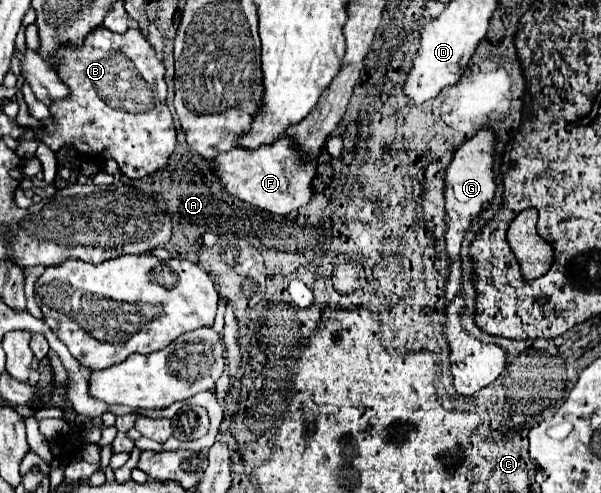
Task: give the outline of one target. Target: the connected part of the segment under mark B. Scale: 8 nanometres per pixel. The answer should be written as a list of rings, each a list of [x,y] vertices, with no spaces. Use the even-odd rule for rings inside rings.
[[[97,27],[85,39],[83,49],[61,49],[59,57],[61,63],[55,65],[55,71],[71,89],[71,95],[61,101],[55,101],[49,107],[53,121],[43,121],[45,131],[37,131],[37,137],[53,151],[57,151],[63,145],[73,145],[85,155],[115,159],[119,163],[119,171],[131,179],[139,179],[155,173],[157,169],[163,169],[167,165],[169,155],[175,149],[175,127],[165,103],[165,65],[157,59],[153,47],[147,43],[141,31],[127,29],[123,35],[119,35],[107,31],[105,27]]]

